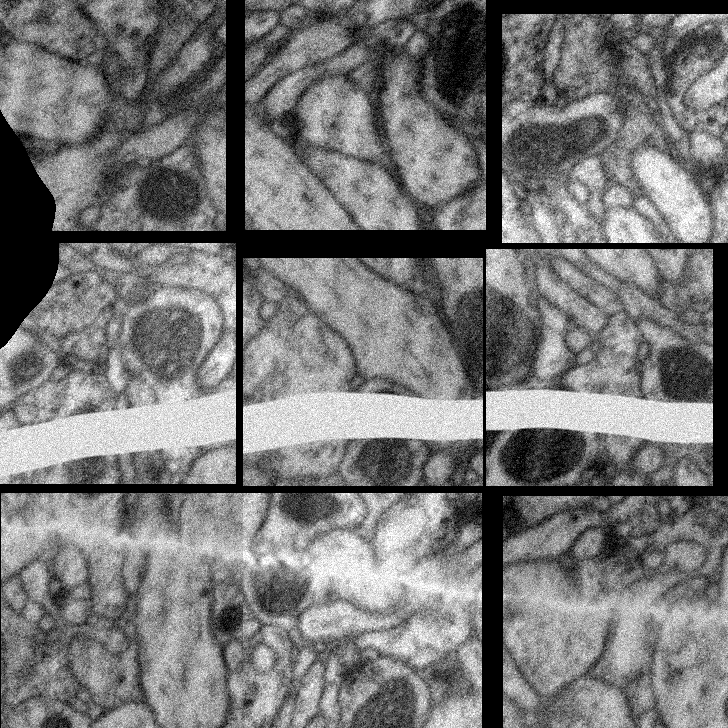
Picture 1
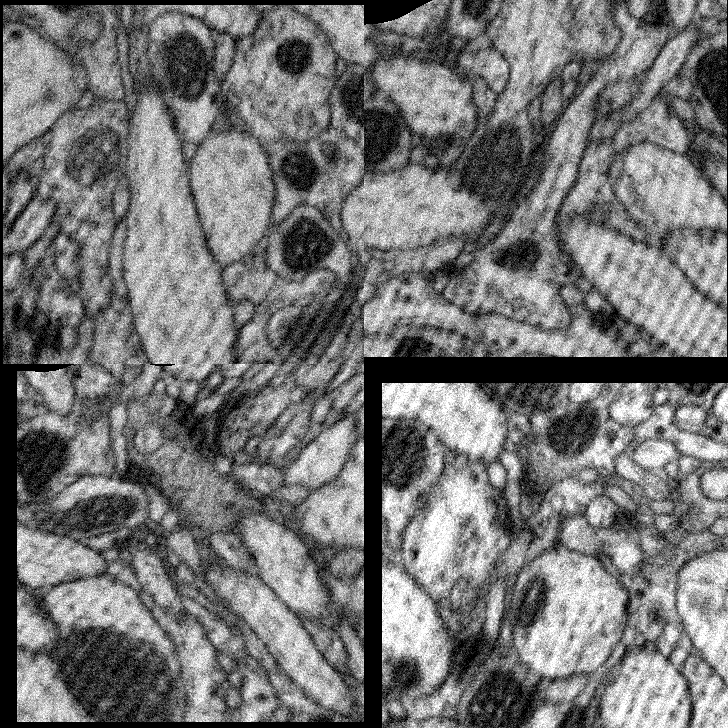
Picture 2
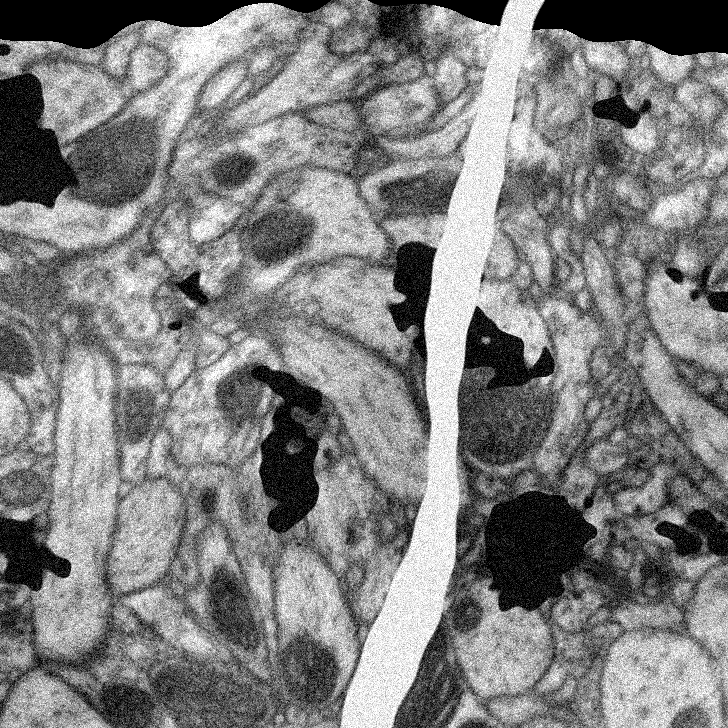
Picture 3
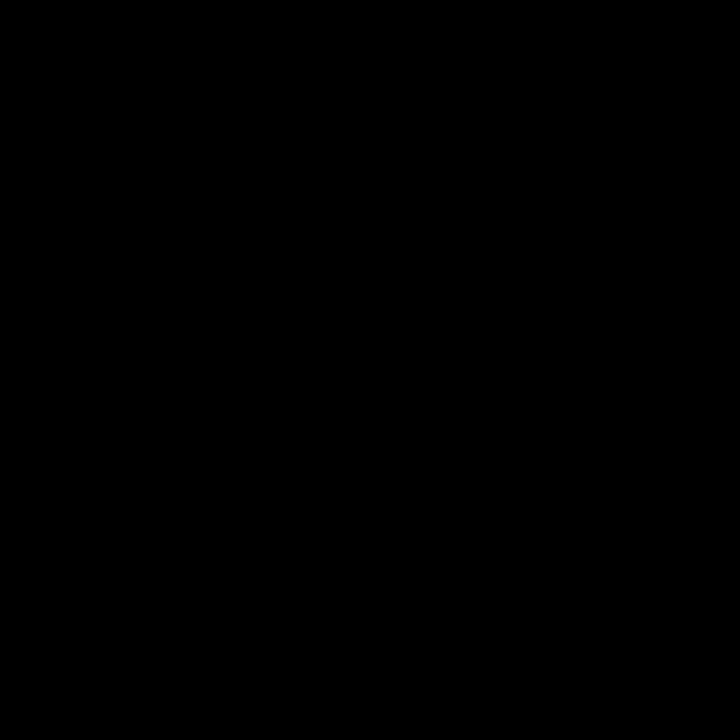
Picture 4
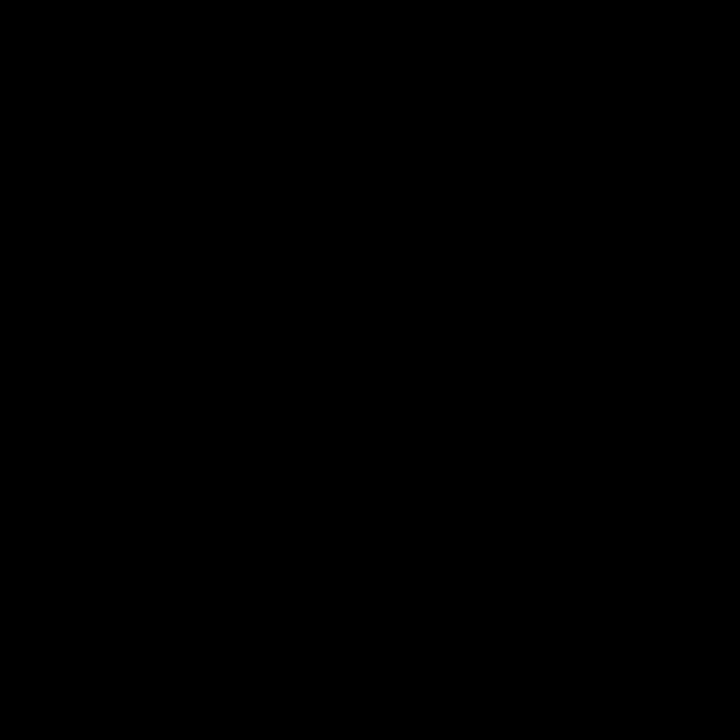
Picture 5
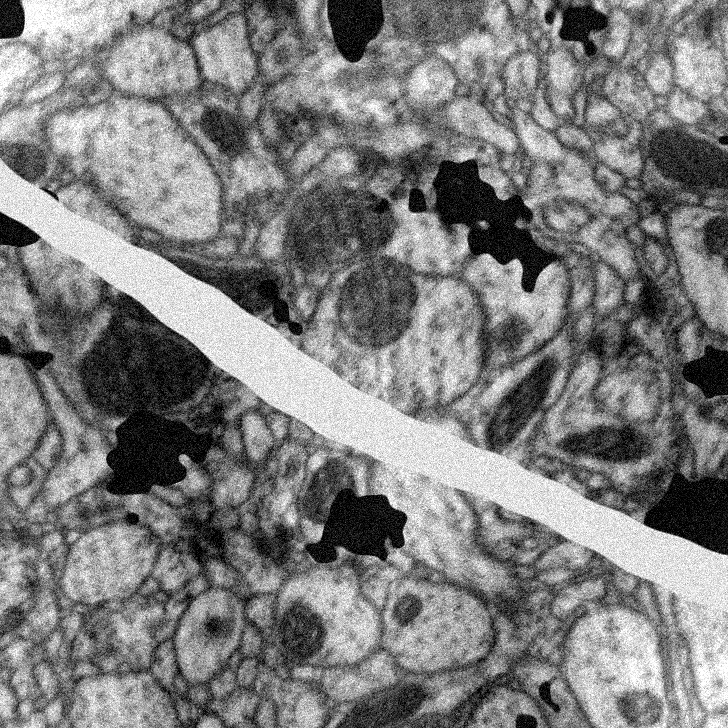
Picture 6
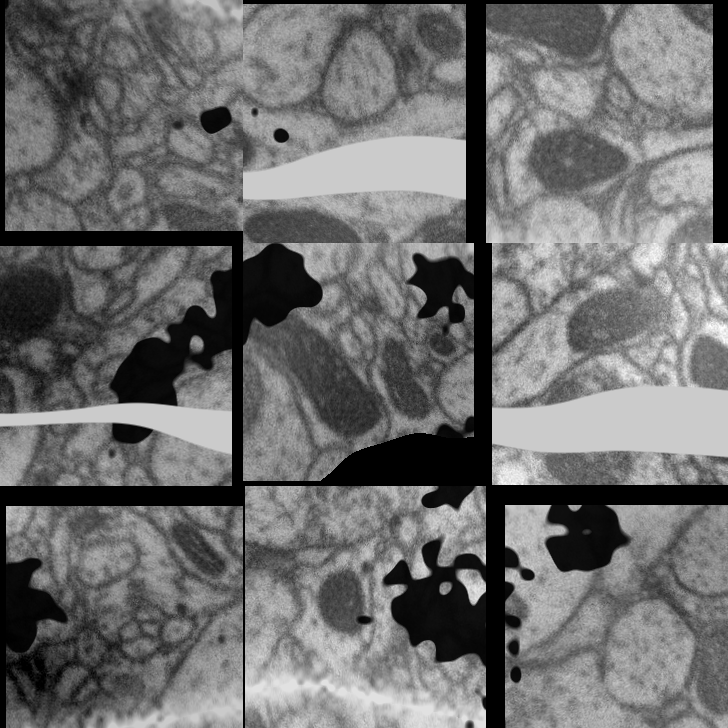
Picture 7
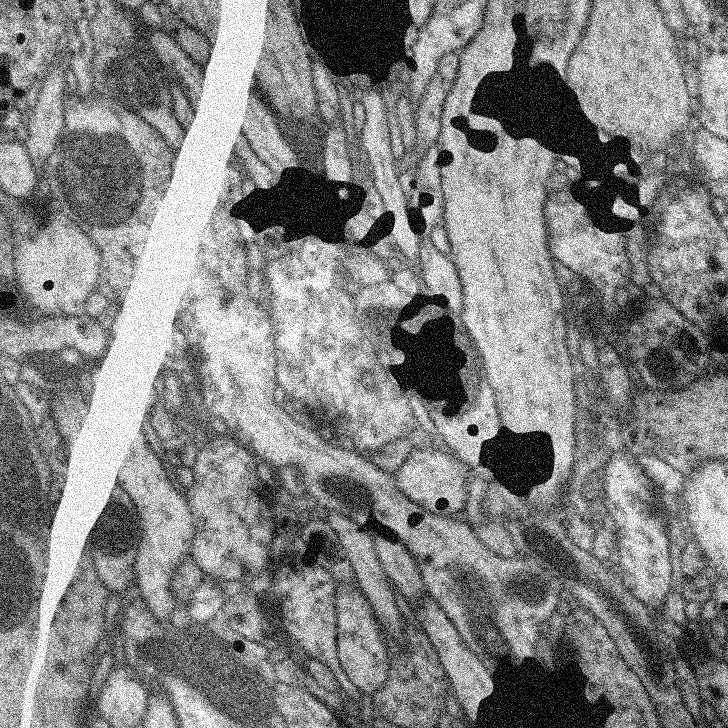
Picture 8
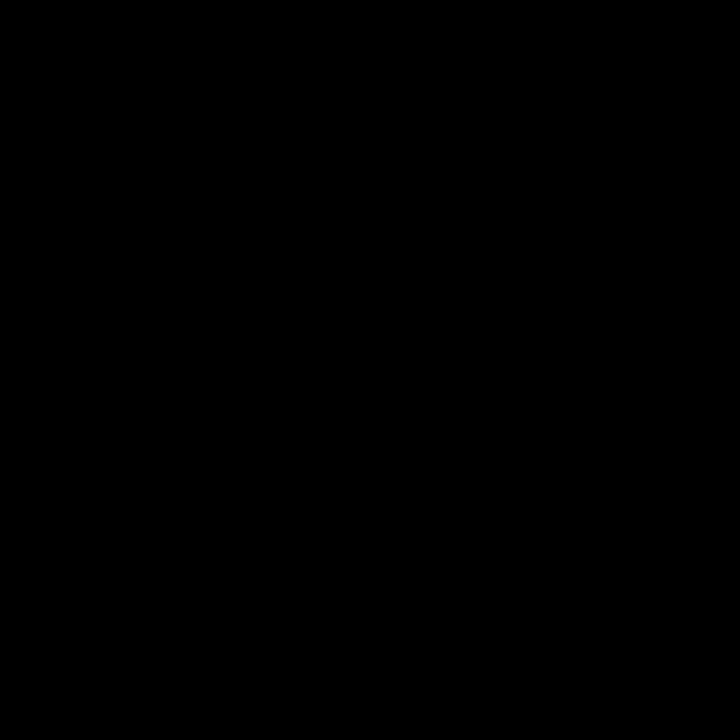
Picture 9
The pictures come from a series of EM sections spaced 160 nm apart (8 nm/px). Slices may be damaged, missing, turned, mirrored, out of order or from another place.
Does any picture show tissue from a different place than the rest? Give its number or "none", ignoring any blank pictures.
8

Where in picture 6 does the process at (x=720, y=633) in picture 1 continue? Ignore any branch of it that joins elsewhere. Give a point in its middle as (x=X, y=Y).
(x=613, y=665)

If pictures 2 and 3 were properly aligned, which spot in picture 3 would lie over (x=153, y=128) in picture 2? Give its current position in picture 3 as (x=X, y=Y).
(x=92, y=472)

